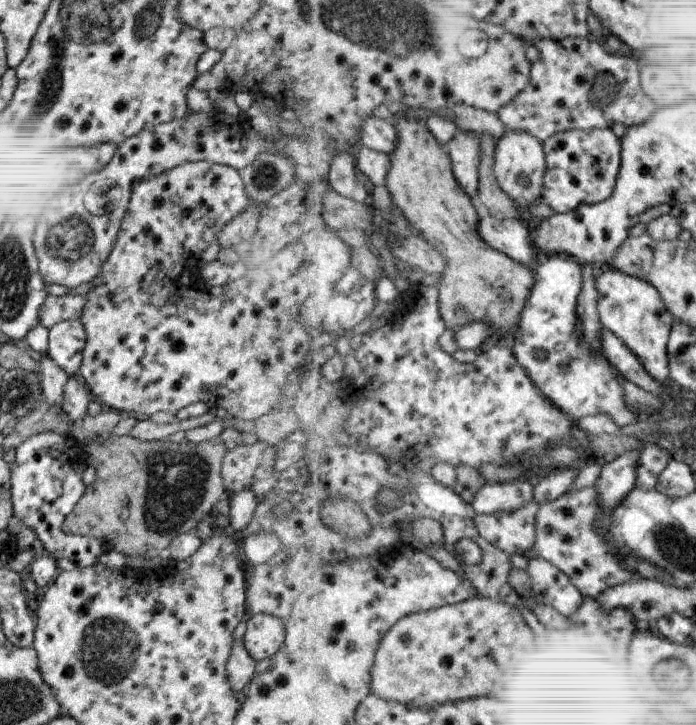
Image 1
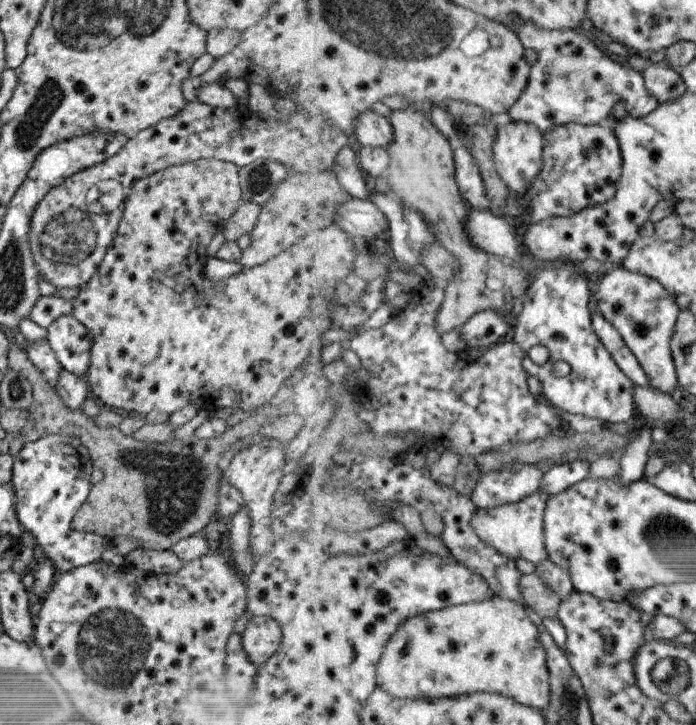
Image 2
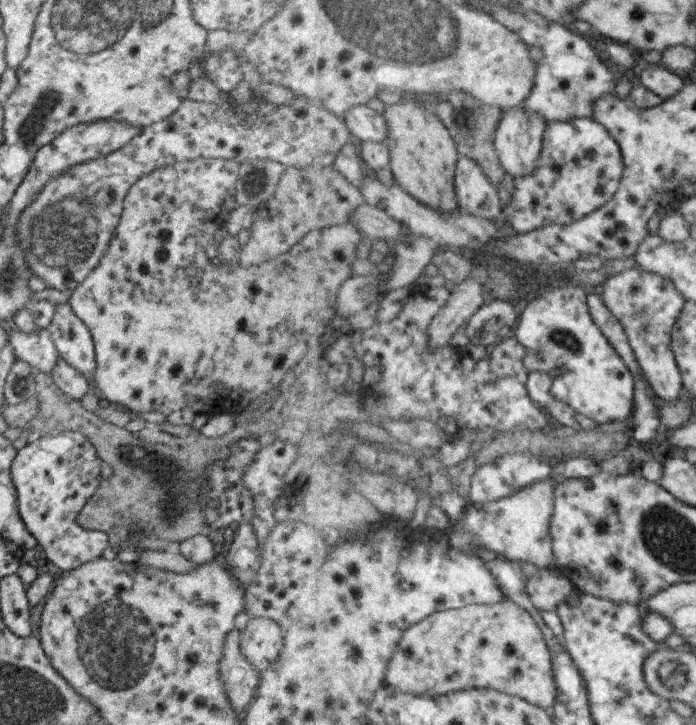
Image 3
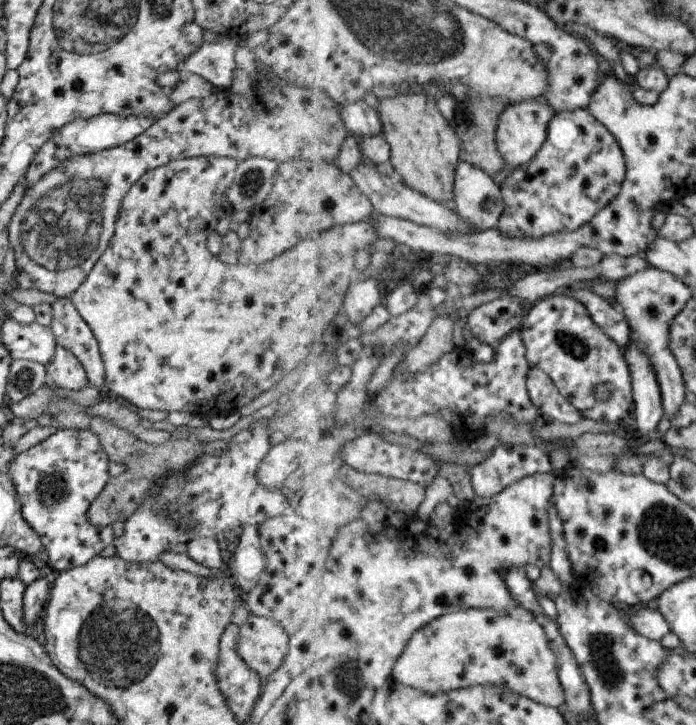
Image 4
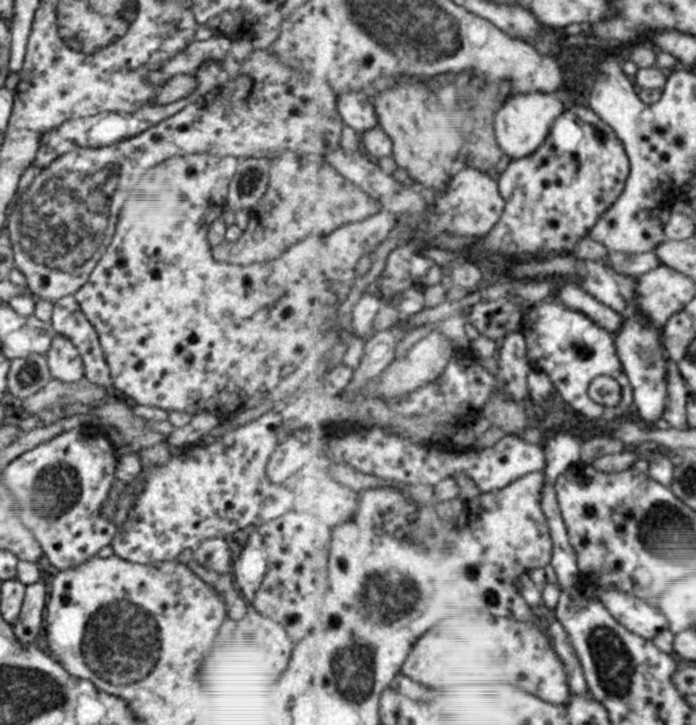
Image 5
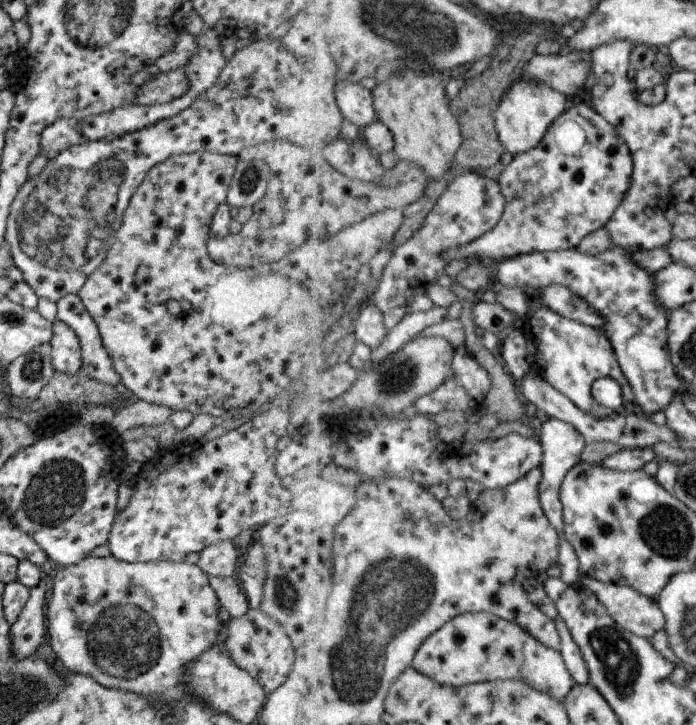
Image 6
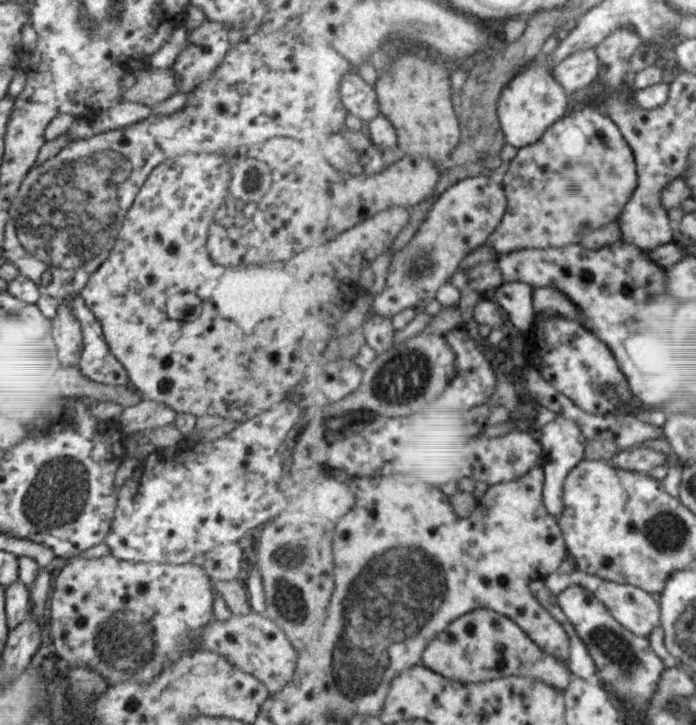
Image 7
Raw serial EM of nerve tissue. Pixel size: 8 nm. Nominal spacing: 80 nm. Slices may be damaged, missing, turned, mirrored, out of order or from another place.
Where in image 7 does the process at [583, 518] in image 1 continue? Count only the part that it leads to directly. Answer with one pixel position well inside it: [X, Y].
[622, 526]

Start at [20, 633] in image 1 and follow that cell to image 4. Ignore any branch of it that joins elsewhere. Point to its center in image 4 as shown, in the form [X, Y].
[10, 592]

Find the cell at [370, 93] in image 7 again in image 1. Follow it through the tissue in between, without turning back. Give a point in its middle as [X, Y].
[376, 134]

